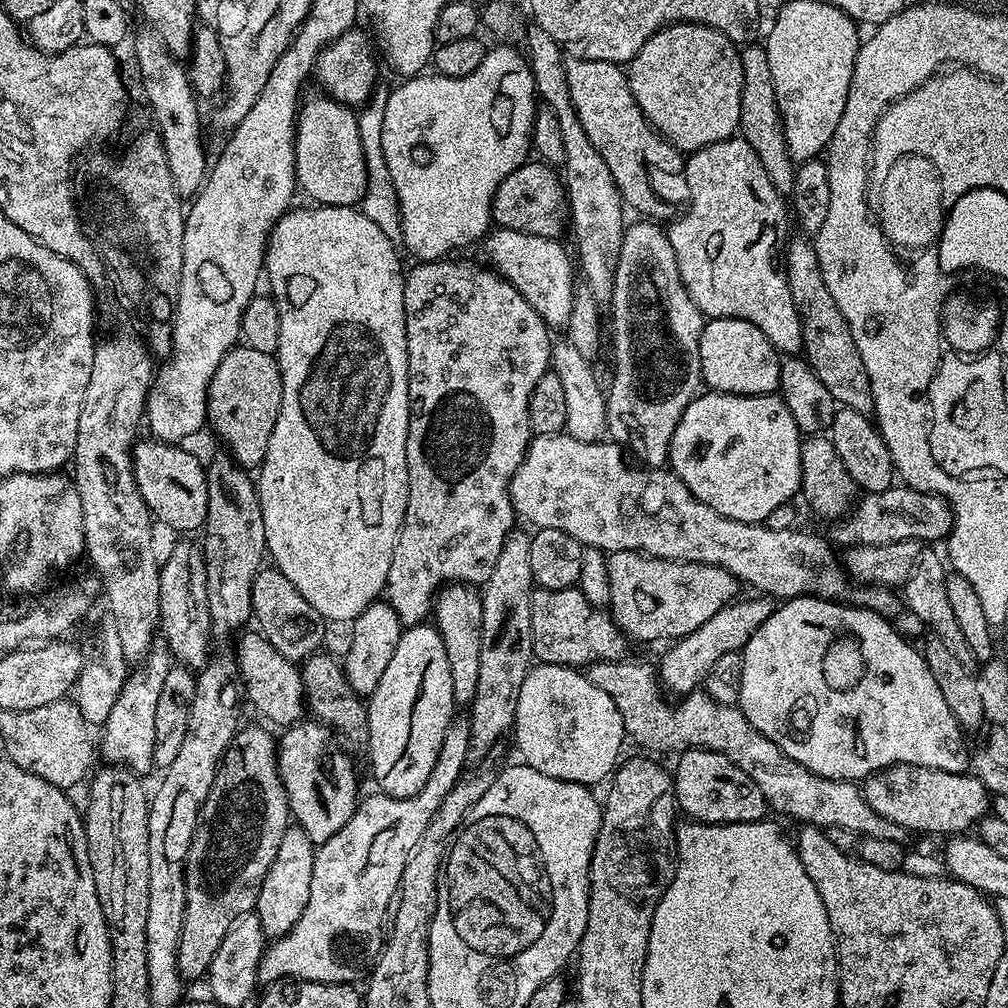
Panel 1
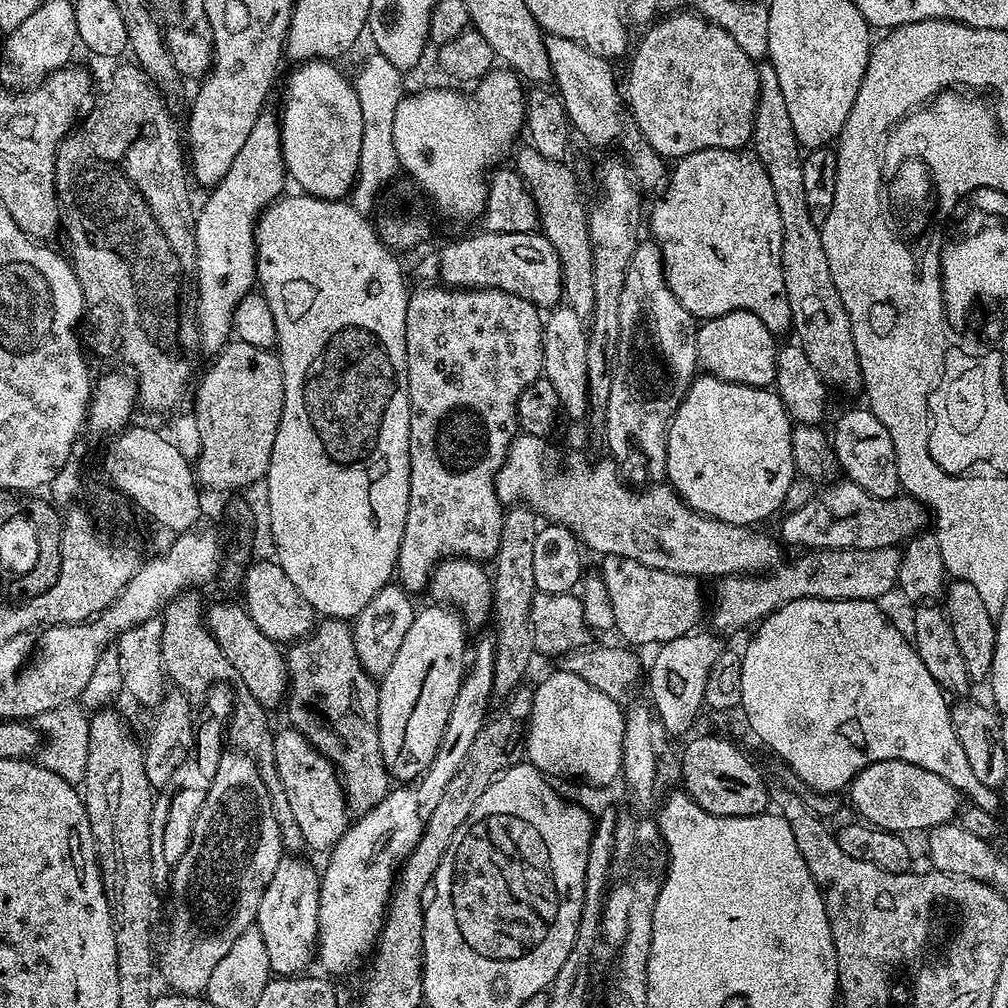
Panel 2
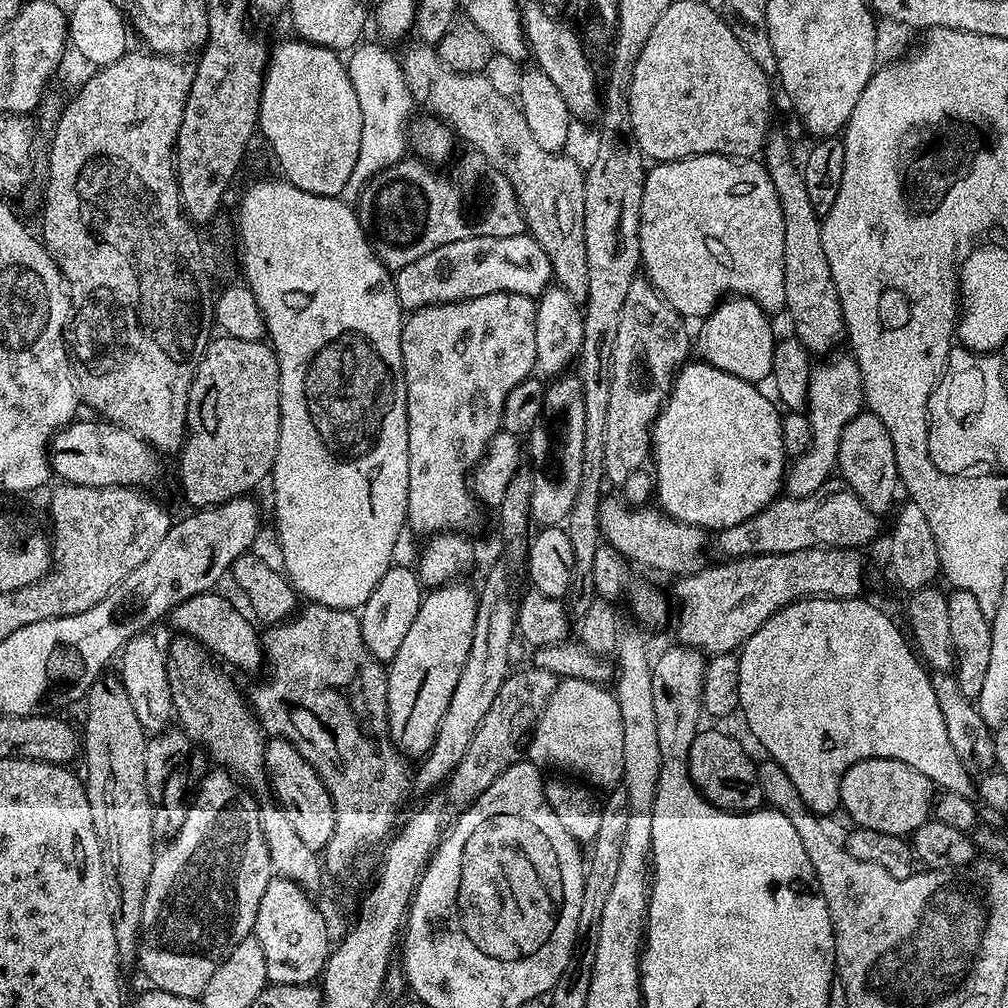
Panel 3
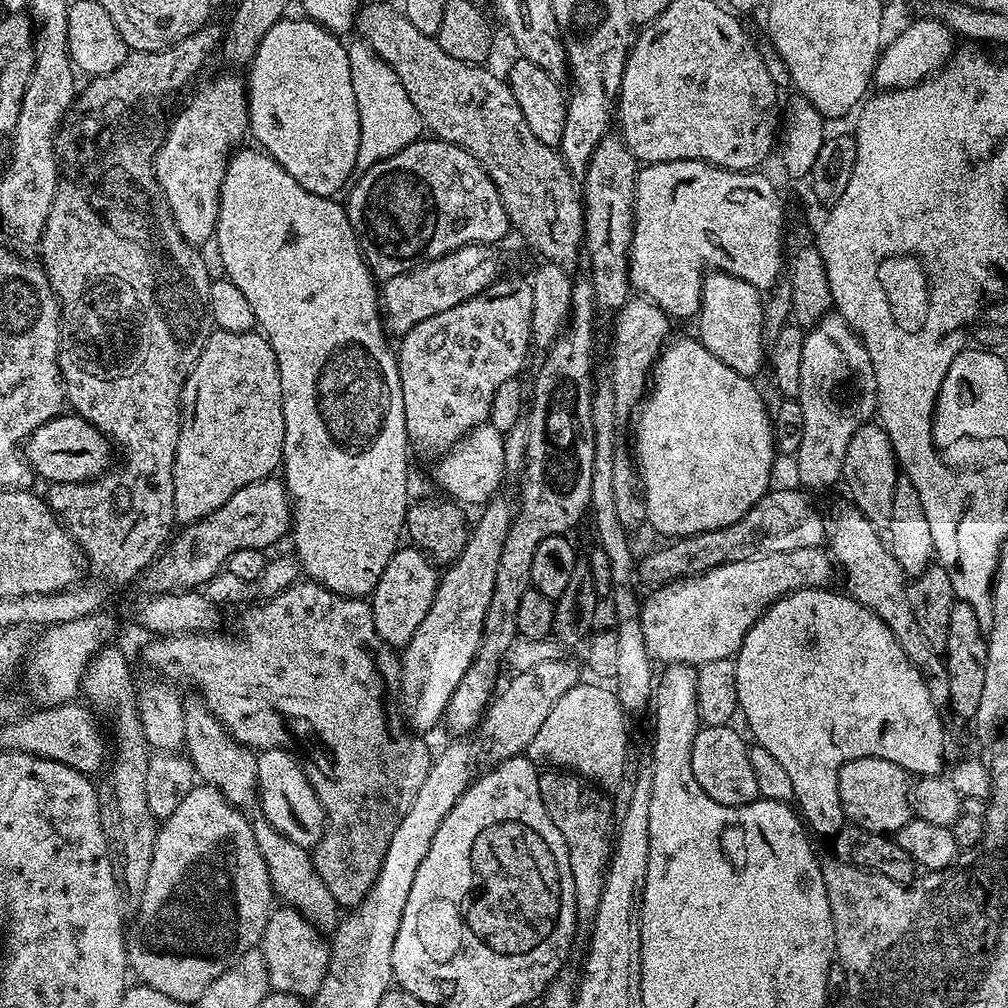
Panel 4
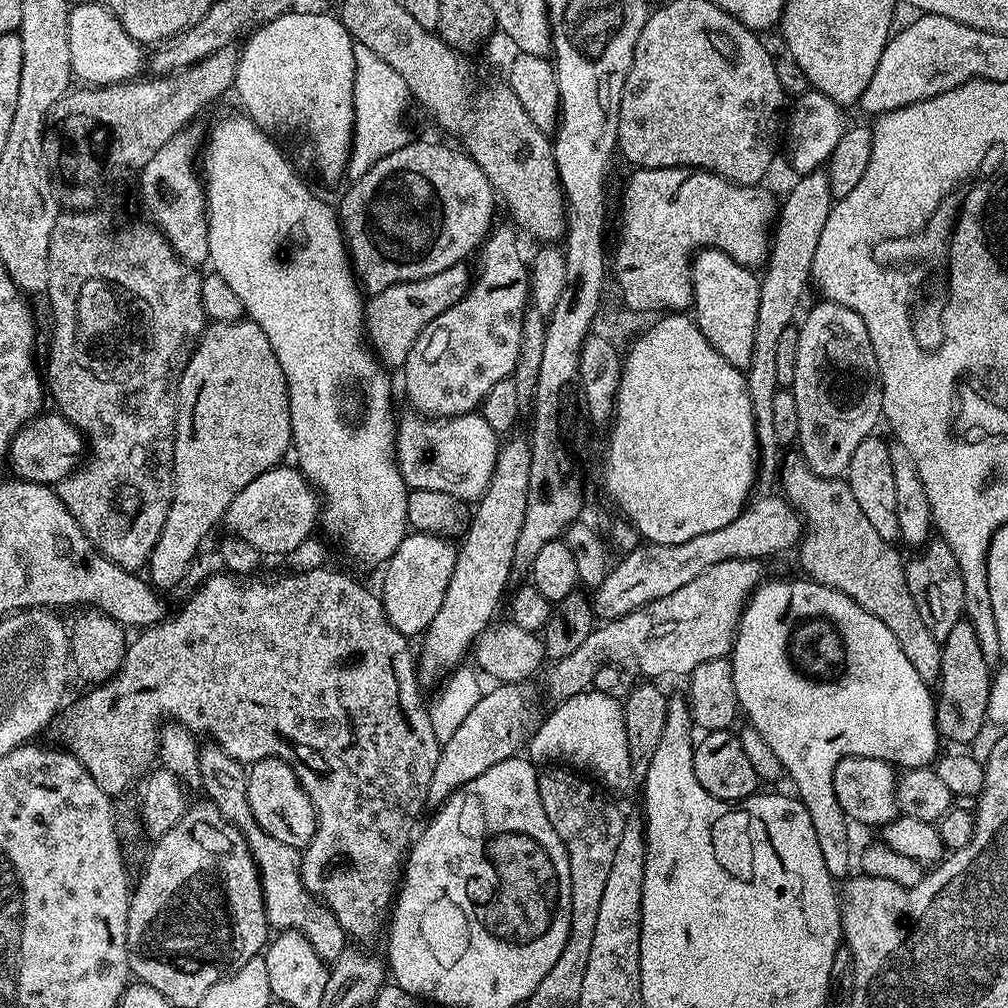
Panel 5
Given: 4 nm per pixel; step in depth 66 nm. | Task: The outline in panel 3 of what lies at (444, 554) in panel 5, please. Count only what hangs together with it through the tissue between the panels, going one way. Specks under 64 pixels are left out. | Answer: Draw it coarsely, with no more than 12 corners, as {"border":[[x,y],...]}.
{"border":[[393,566],[359,609],[370,654],[391,662],[422,599],[420,577]]}

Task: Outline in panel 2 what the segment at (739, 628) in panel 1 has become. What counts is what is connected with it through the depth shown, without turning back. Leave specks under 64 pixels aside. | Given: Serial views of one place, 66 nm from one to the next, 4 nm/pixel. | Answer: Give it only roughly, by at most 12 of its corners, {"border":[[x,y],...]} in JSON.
{"border":[[719,635],[659,645],[646,668],[659,727],[690,731],[705,707]]}

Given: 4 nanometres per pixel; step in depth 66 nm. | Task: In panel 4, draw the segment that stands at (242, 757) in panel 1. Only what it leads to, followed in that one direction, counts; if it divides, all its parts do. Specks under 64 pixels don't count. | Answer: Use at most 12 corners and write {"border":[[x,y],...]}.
{"border":[[197,783],[159,825],[128,967],[186,1006],[257,947],[252,824]]}

